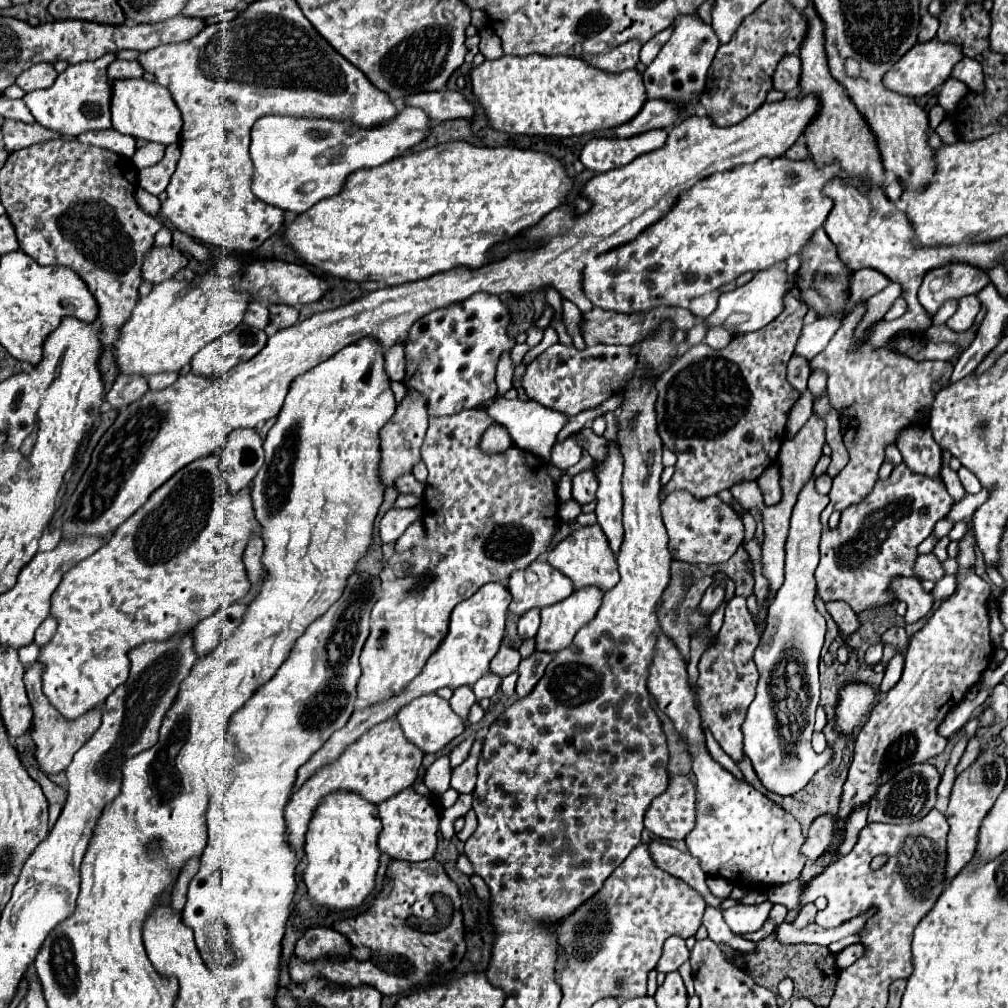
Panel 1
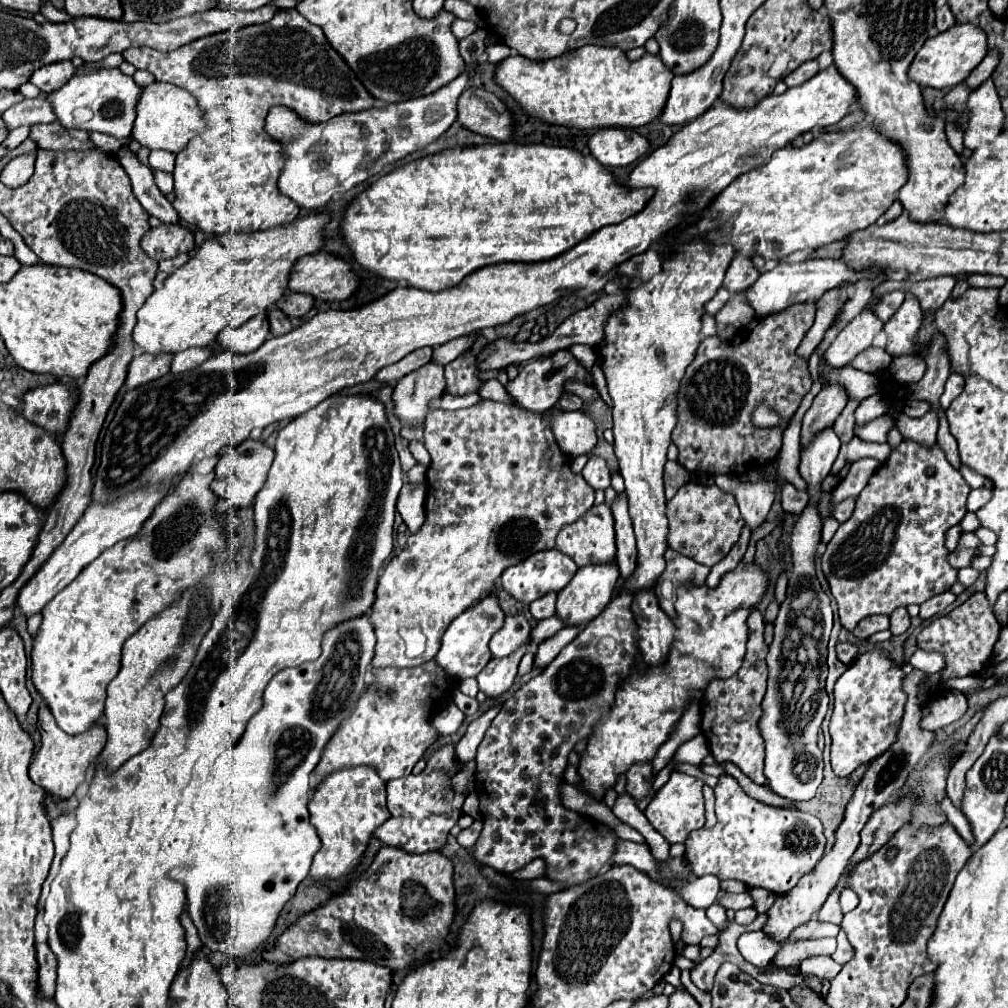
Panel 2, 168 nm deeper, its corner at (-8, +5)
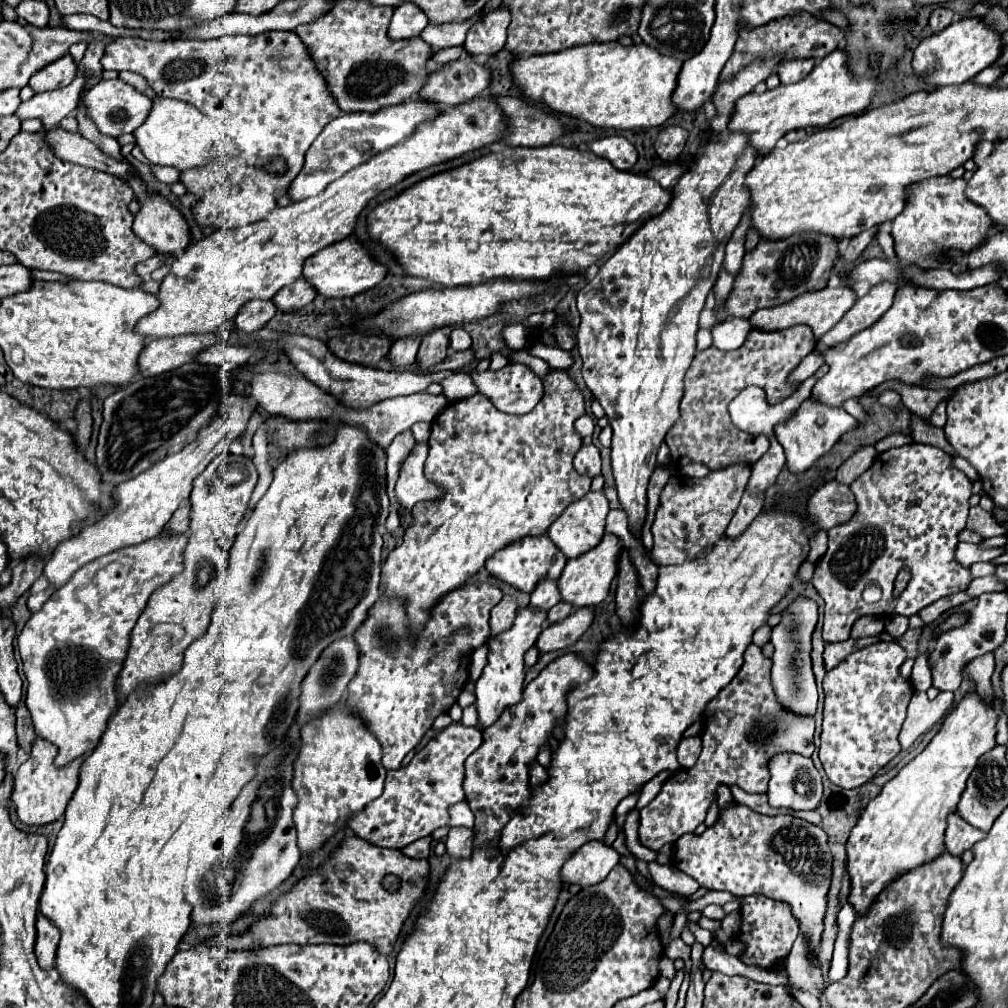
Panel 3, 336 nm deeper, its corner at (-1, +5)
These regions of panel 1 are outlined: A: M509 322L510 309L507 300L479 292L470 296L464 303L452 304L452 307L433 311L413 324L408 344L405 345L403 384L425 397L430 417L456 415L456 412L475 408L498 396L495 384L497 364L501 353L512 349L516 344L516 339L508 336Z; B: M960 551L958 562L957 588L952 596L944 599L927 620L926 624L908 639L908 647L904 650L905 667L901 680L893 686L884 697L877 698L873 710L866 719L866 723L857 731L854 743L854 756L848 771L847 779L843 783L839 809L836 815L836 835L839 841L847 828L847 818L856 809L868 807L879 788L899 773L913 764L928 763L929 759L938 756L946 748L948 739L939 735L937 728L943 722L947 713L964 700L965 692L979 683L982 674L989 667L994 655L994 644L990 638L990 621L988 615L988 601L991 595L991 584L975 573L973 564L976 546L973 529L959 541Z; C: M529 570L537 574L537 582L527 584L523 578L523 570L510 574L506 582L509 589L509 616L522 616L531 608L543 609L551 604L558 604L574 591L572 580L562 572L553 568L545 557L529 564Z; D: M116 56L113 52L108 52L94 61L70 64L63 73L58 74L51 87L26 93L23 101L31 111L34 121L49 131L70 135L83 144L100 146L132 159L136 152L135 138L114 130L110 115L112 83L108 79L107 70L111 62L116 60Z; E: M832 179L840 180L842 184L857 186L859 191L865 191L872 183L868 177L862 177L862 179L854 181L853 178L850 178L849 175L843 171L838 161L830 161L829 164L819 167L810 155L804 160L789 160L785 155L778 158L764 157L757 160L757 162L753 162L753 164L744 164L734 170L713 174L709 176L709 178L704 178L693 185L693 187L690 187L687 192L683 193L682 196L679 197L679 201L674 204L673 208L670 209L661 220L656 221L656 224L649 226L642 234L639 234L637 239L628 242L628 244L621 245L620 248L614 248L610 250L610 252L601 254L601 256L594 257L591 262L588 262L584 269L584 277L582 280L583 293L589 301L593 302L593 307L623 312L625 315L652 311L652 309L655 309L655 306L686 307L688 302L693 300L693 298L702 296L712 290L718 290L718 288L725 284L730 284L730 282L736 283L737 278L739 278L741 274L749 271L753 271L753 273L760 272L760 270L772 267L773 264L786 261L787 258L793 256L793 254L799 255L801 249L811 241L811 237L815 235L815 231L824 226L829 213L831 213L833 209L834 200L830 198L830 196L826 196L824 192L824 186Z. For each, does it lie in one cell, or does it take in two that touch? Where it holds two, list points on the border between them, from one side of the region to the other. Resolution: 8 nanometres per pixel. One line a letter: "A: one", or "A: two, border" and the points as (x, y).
A: one
B: one
C: one
D: two, border (112, 129), (89, 130), (75, 137)
E: one

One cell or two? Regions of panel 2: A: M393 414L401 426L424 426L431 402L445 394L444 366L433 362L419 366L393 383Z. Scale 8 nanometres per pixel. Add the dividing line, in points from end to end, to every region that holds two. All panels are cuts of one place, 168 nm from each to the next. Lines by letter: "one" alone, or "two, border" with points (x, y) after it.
A: one

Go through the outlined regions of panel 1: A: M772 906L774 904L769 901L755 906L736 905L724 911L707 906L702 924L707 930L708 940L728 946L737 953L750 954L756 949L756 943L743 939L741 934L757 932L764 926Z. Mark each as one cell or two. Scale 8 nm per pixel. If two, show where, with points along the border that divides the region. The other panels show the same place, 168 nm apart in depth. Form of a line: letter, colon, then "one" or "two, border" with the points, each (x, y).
A: two, border (722, 911), (721, 913), (726, 925), (735, 934), (740, 935)

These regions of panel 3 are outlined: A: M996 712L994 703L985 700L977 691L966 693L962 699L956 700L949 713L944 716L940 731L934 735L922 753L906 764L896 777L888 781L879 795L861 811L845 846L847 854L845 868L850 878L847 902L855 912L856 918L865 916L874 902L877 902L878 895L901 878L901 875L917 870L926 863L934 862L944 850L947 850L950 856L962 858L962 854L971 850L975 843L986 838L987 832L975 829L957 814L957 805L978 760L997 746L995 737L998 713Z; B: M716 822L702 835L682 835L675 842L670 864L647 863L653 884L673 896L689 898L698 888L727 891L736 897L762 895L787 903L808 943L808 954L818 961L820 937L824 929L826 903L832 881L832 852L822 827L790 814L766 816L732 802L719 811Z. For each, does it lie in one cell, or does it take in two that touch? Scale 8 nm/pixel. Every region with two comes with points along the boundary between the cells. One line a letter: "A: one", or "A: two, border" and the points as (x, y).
A: two, border (956, 812), (946, 819), (944, 832), (946, 849)
B: two, border (672, 863), (673, 866), (691, 876), (700, 886)

